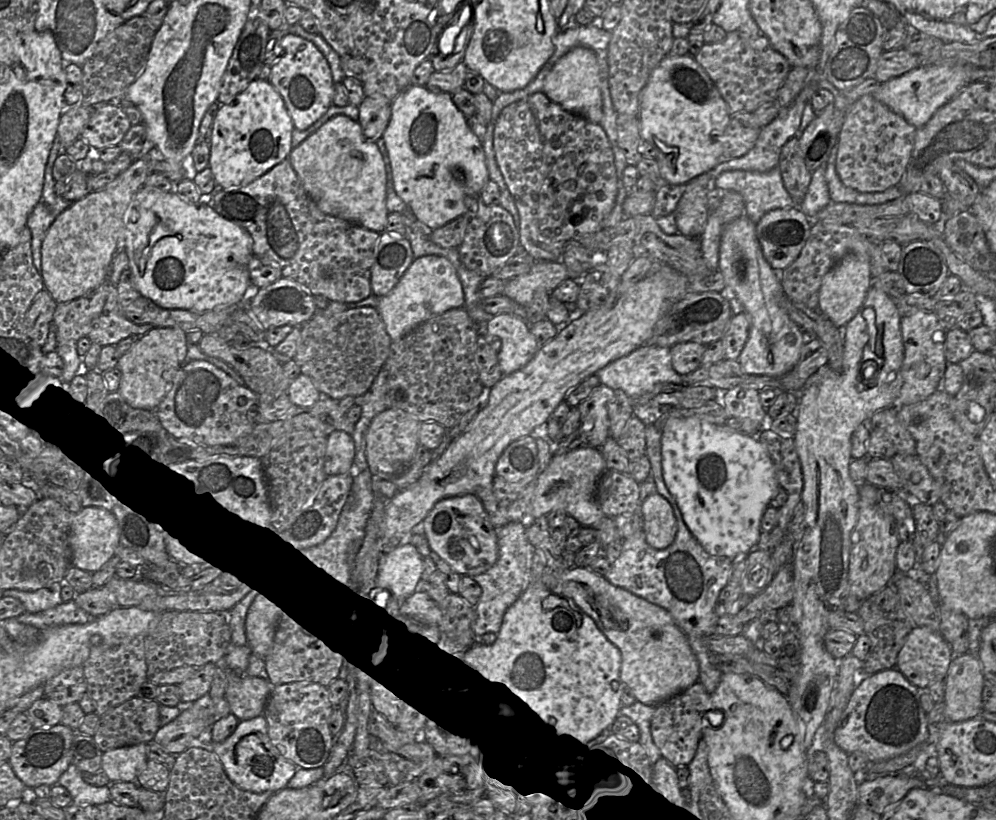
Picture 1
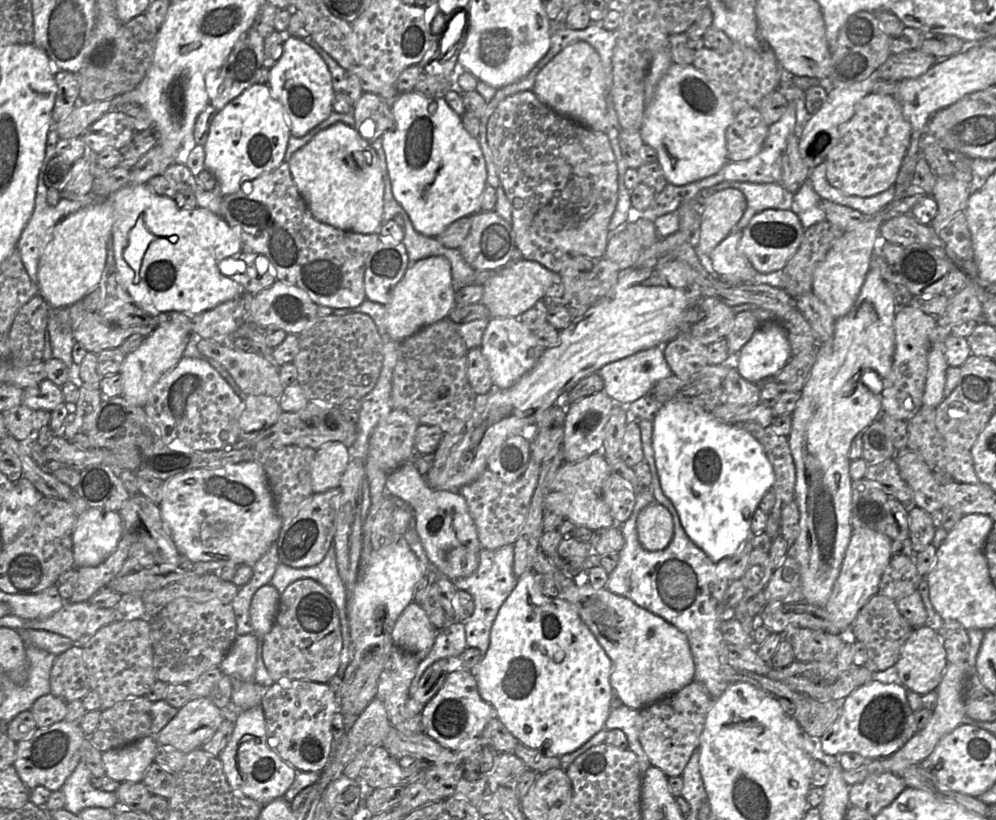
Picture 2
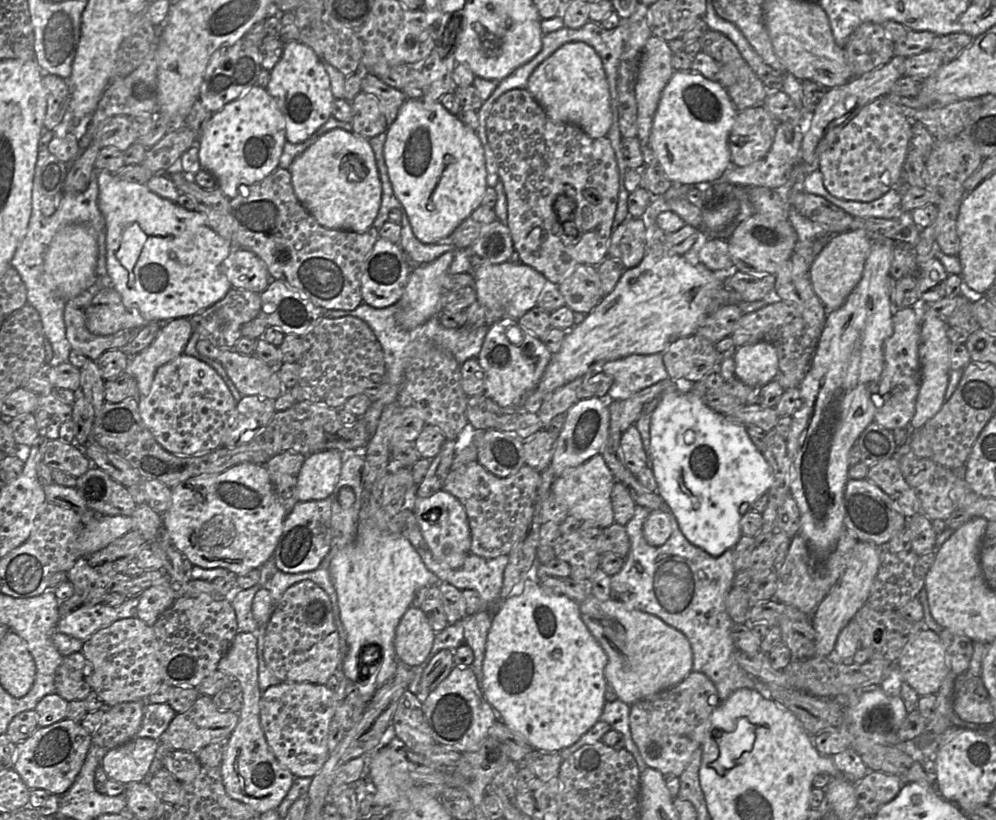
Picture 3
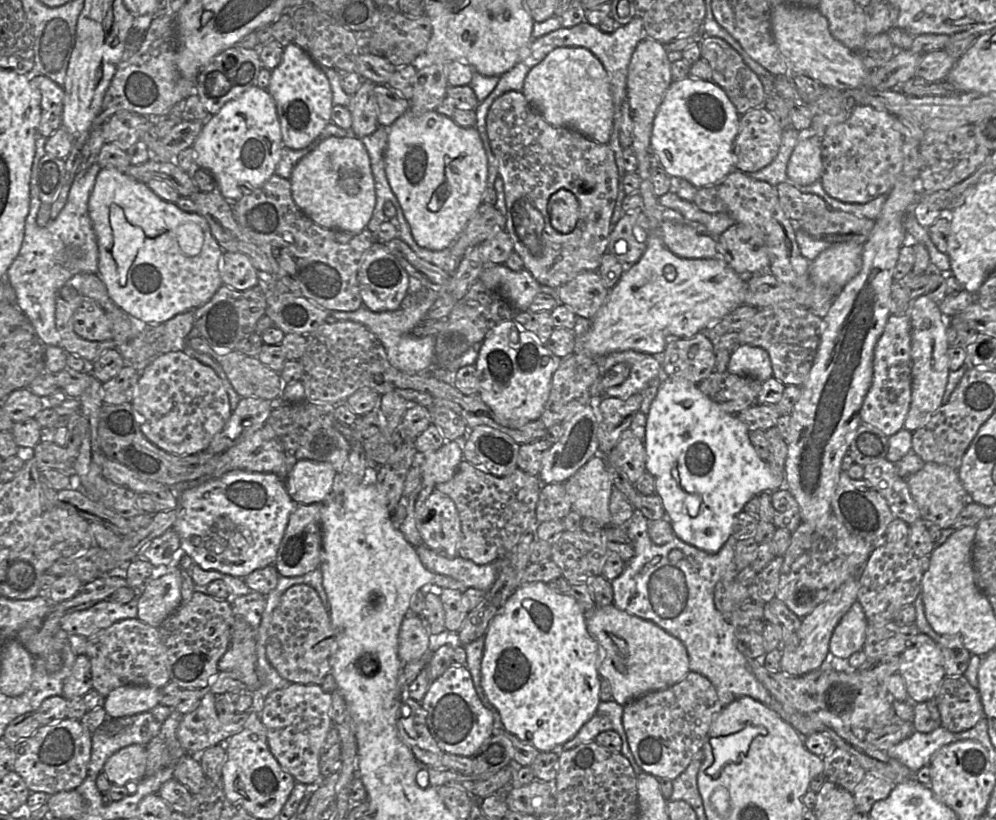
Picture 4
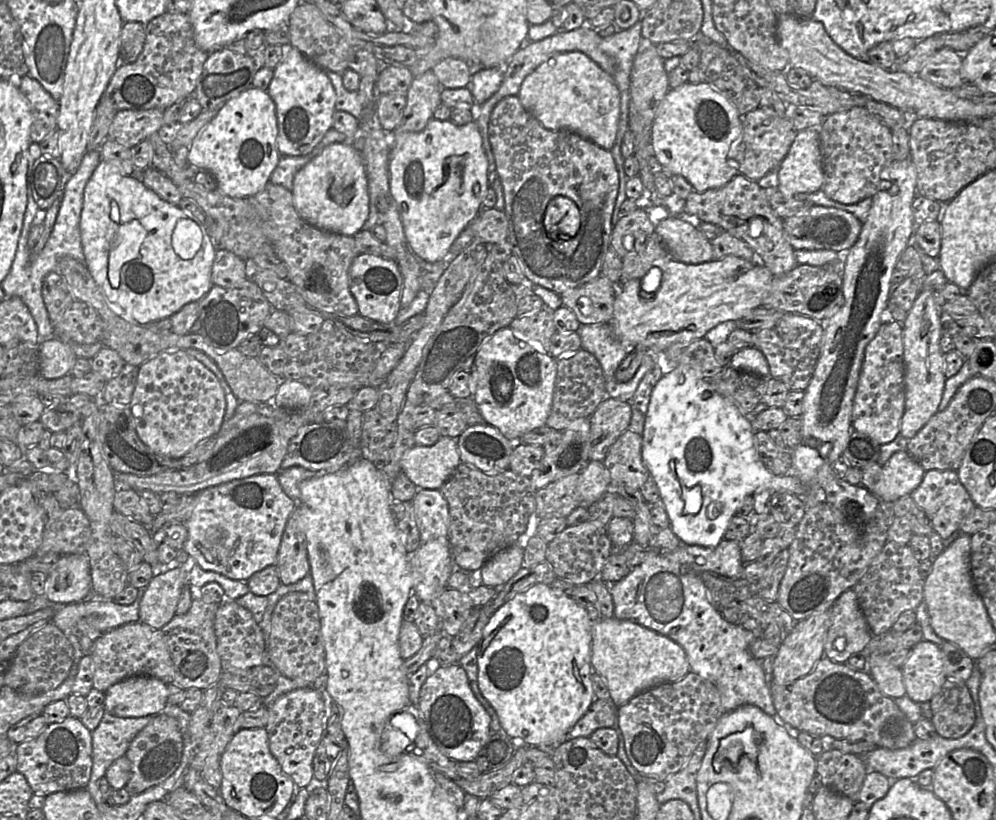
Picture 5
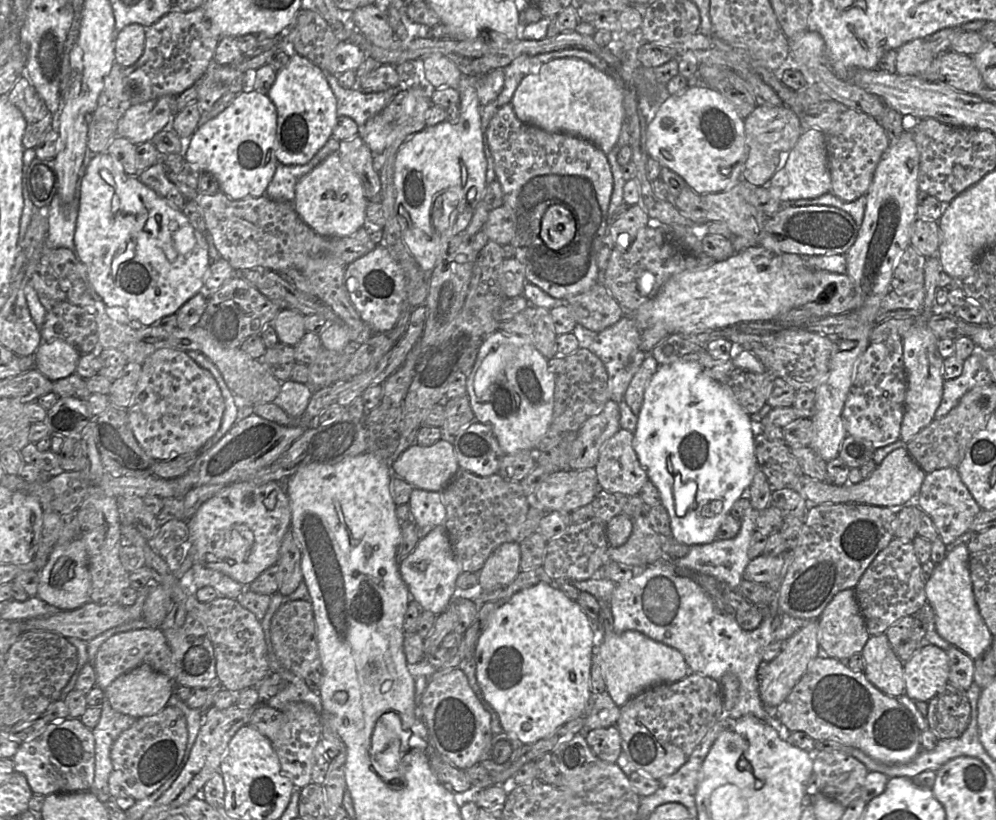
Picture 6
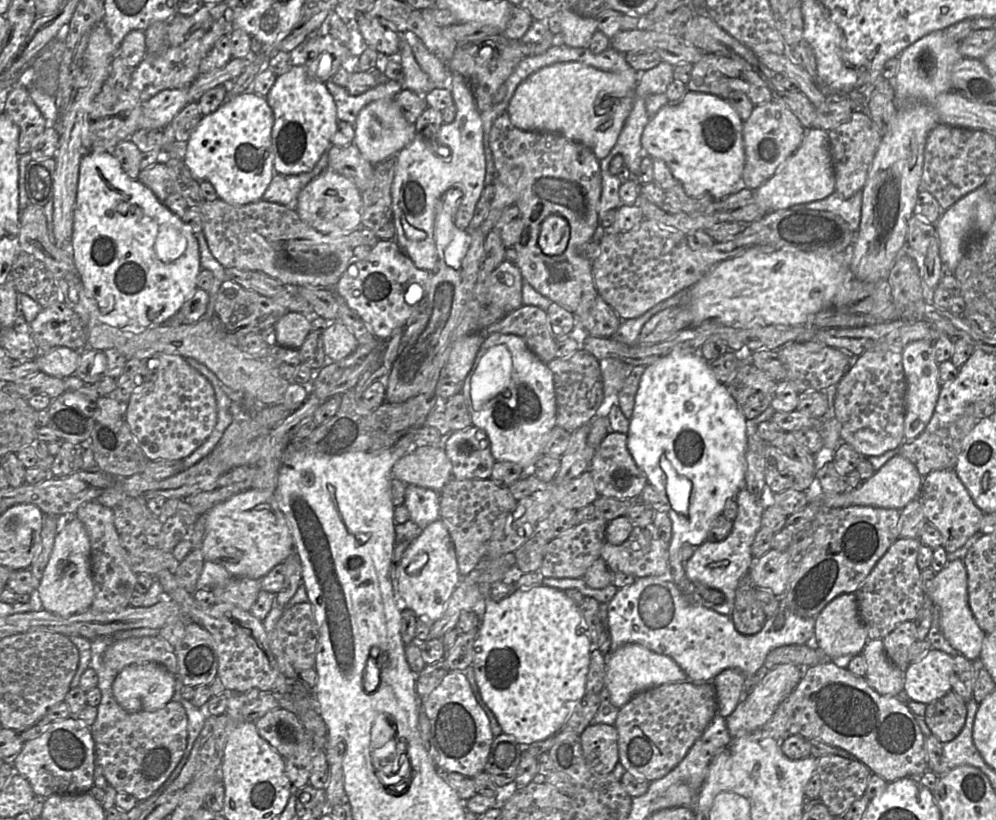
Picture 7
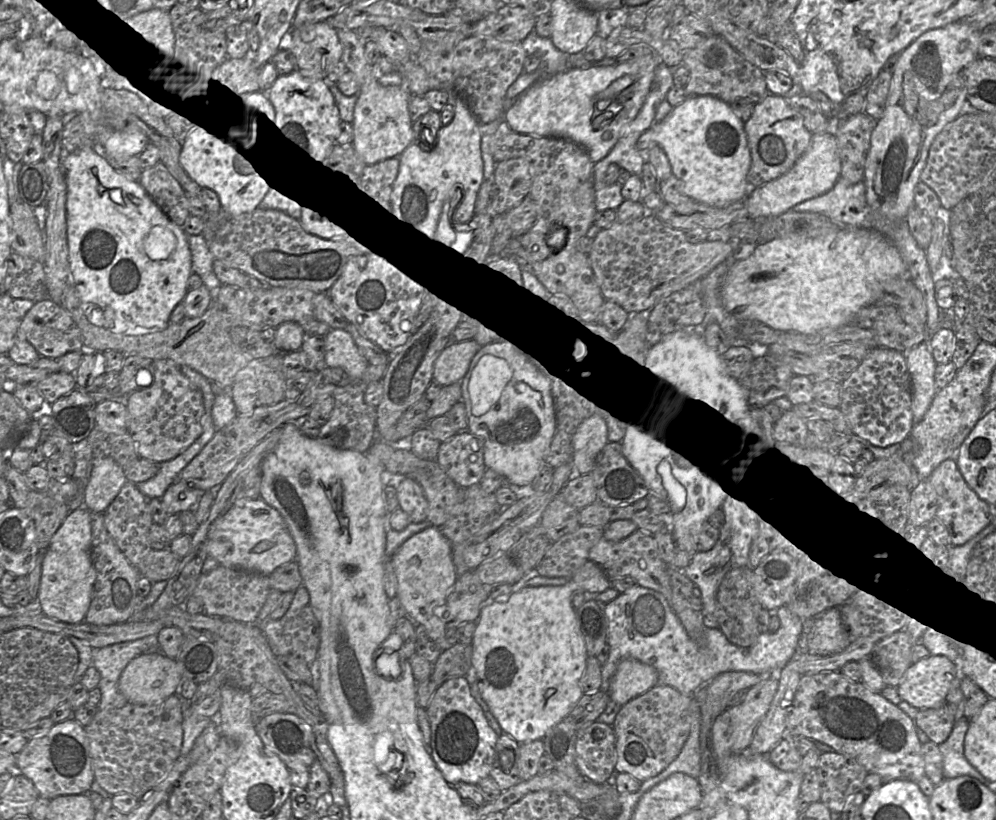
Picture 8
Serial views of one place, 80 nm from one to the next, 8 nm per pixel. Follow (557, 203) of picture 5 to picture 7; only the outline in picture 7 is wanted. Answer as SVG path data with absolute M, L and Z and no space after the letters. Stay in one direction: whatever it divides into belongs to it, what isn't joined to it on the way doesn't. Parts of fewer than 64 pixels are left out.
M560 215L548 216L541 225L538 243L544 254L555 256L562 254L569 242L570 225Z

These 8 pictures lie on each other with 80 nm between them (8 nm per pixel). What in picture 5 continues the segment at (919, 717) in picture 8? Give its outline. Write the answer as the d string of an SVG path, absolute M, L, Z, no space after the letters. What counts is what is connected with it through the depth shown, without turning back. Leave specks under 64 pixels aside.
M946 680L929 704L935 732L943 738L958 739L975 723L974 702L964 682Z

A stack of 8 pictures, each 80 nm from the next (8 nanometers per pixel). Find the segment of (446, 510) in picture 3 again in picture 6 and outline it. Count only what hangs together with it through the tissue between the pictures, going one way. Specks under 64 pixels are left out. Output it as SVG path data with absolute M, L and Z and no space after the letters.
M413 488L408 505L410 518L419 529L420 539L436 526L443 525L446 509L441 492Z

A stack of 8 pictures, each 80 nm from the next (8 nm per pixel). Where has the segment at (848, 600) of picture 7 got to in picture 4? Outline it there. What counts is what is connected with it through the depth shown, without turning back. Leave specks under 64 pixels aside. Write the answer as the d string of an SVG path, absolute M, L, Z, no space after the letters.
M857 600L835 627L829 643L829 653L837 658L848 659L853 653L862 650L867 624L868 620Z

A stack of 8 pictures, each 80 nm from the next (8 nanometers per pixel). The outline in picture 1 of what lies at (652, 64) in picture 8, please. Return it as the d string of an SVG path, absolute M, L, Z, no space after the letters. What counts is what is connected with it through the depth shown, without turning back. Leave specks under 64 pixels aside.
M575 47L562 56L545 77L542 93L564 110L599 124L603 116L602 97L599 65L593 50Z

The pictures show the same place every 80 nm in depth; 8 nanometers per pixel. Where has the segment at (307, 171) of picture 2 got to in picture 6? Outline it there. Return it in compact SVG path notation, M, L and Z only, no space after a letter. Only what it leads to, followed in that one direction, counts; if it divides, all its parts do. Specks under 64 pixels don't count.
M338 152L329 155L296 184L294 209L317 234L324 237L346 237L365 226L368 199L358 174L344 162Z

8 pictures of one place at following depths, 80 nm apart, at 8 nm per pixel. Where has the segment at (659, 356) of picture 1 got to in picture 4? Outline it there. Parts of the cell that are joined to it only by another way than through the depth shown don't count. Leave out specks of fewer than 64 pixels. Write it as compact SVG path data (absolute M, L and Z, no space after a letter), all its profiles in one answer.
M628 350L593 358L600 368L600 375L618 363L626 363L630 367L628 378L620 385L608 388L605 392L607 397L626 400L633 394L641 393L654 378L659 377L663 382L669 377L658 359L644 352Z

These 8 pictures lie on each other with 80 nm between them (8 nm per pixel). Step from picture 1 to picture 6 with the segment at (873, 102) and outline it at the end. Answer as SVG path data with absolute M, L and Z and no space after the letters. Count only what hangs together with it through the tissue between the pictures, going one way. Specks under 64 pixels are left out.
M845 108L838 120L824 133L831 178L830 193L846 202L866 196L875 169L890 146L885 130L874 117Z

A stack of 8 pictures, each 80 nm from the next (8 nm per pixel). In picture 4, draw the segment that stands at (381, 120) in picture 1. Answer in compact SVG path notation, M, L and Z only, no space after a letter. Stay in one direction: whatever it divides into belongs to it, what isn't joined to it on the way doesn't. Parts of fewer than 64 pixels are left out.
M363 80L356 93L352 95L348 109L352 116L352 131L355 136L362 138L372 134L379 126L374 83Z

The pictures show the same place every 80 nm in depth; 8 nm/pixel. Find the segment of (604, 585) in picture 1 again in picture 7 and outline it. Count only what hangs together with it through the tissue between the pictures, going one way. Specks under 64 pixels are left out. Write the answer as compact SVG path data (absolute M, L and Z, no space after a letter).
M637 643L619 647L610 652L606 659L605 686L609 691L612 704L619 709L636 694L645 690L685 680L687 680L686 673L671 657L655 653Z

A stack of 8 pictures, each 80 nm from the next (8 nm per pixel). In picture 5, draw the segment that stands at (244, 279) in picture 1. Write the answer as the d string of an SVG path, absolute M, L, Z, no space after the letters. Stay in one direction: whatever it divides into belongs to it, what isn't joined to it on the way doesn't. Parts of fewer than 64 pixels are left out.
M101 160L87 182L84 189L80 229L86 267L103 291L114 312L131 323L148 326L159 320L170 318L185 305L192 302L200 302L214 286L211 280L211 273L216 256L216 247L208 234L206 225L192 214L161 199L155 192L145 187L139 177L124 174L115 163Z

